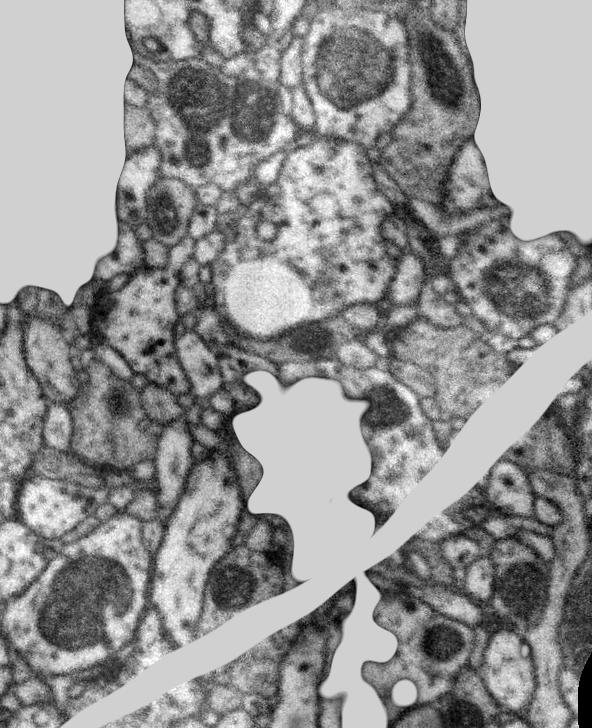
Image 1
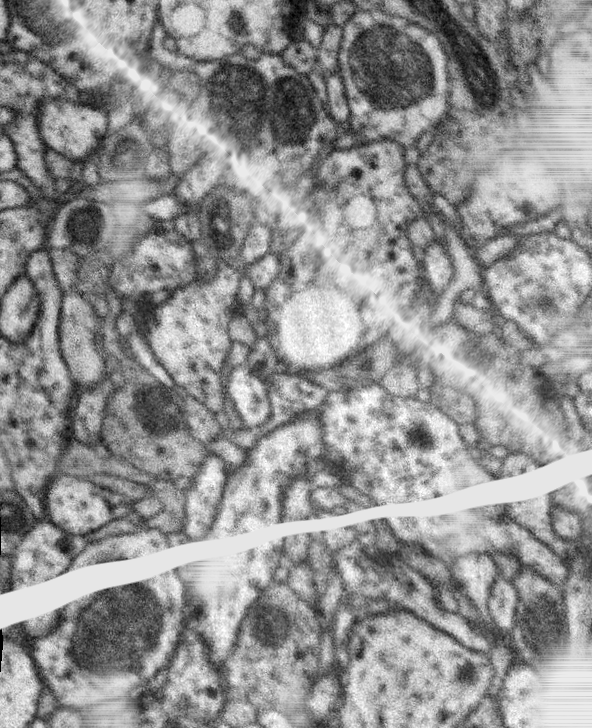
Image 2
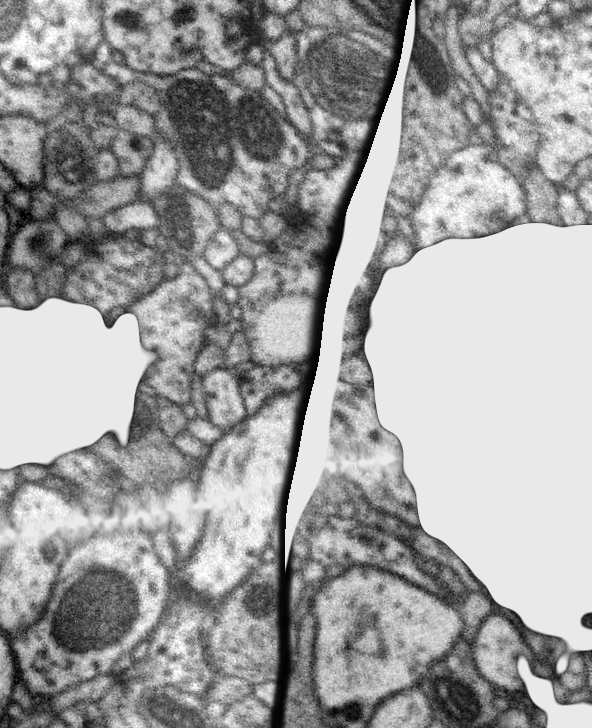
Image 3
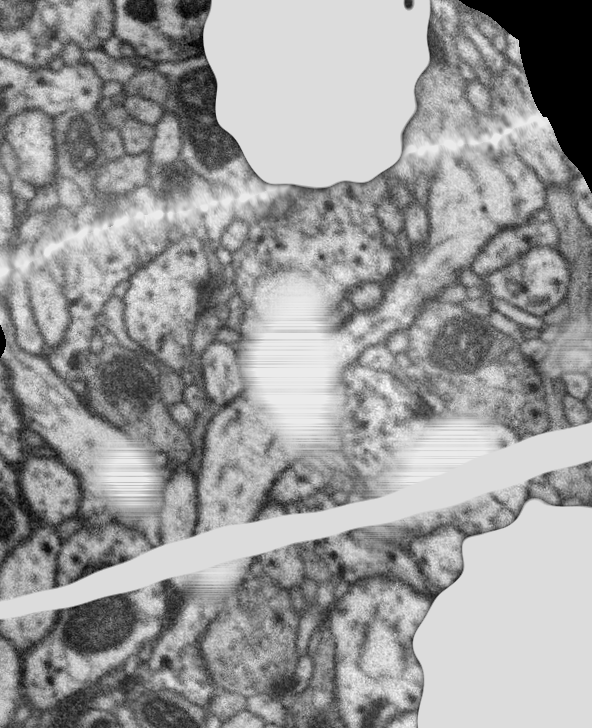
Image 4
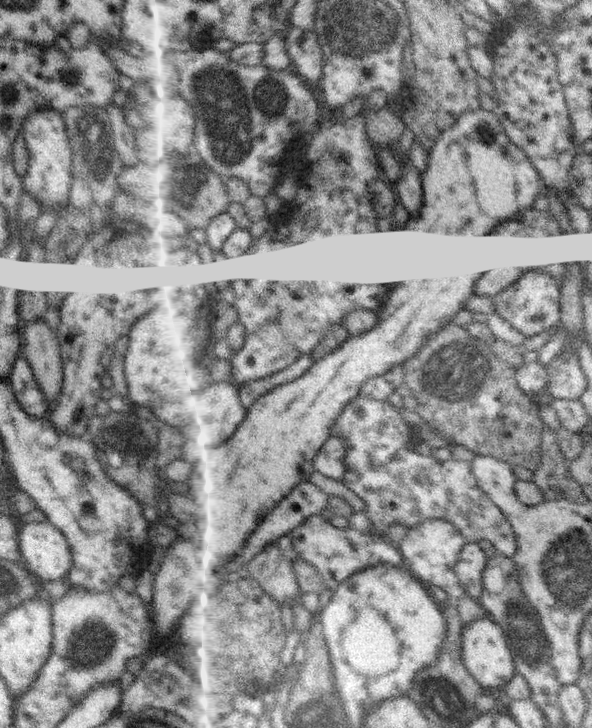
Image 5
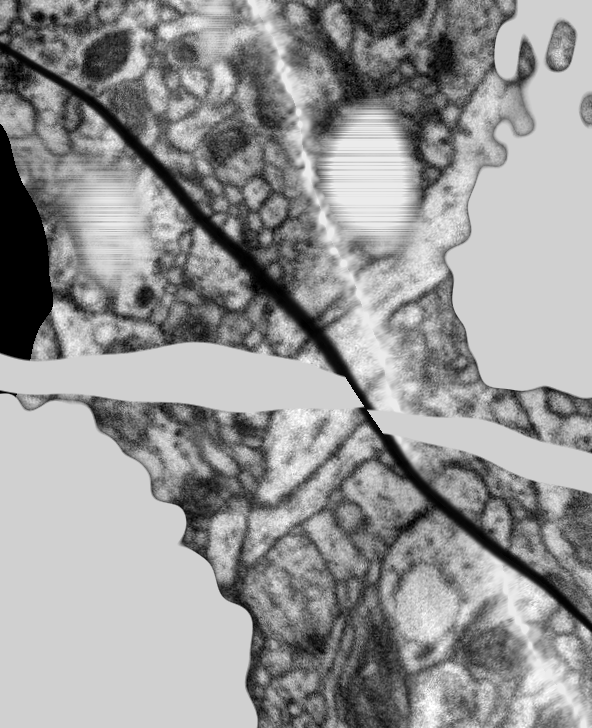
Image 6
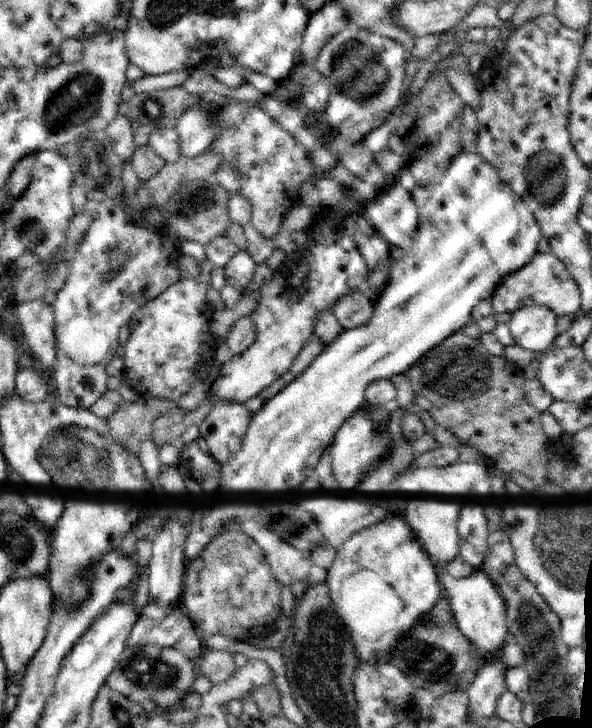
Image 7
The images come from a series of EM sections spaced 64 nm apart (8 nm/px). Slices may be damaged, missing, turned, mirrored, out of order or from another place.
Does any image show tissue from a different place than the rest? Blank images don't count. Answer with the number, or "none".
none

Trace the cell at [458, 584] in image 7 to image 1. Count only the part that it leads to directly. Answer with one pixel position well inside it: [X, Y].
[508, 669]

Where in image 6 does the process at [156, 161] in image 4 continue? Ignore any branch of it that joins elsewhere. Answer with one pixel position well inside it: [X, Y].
[224, 83]

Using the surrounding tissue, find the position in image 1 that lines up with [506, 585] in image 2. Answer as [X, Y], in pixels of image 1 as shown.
[487, 560]

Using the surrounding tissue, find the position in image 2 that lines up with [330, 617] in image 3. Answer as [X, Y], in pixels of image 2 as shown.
[365, 659]

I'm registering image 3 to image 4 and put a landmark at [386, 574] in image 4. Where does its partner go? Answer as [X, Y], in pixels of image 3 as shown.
[376, 558]

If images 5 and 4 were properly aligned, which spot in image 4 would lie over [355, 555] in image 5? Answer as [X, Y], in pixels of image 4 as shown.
[366, 554]

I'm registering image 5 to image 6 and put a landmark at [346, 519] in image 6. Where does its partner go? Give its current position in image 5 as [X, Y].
[290, 563]

